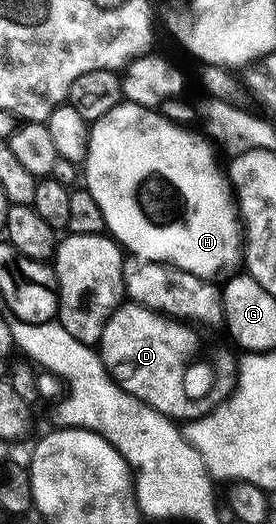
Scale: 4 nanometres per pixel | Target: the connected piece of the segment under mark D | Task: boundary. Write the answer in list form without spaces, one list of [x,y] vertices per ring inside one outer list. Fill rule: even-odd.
[[[123,303],[110,316],[108,323],[104,323],[104,335],[100,335],[96,352],[110,372],[111,379],[128,391],[128,395],[140,399],[175,423],[189,423],[213,411],[234,392],[240,362],[229,344],[217,345],[214,341],[205,341],[198,337],[194,329],[197,328],[185,320],[167,317],[165,313],[154,313],[142,305]]]

